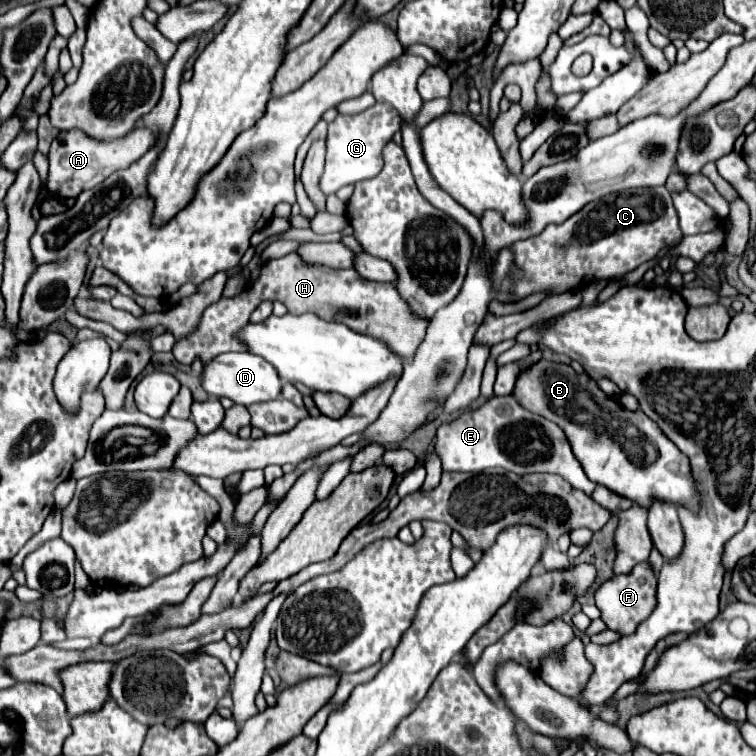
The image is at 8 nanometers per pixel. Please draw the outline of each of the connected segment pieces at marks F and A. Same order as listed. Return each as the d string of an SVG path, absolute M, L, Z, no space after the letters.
M640 563L628 575L616 575L614 579L600 585L596 591L596 605L608 629L618 631L621 636L634 633L640 621L648 617L656 605L656 575L652 573L650 565Z
M78 129L60 131L60 135L52 141L52 147L48 153L50 171L48 171L46 187L48 187L48 191L52 191L60 197L76 197L82 191L92 189L98 183L102 183L112 171L132 165L136 159L140 159L144 155L144 151L148 151L148 147L152 147L152 141L154 141L154 133L148 129L132 131L130 135L124 135L120 139L108 141L108 143L90 139L88 135L84 135Z

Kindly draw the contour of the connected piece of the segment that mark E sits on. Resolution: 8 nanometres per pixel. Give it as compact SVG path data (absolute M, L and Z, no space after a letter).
M514 395L492 397L482 407L462 413L452 423L440 425L434 447L442 459L444 471L448 473L476 473L492 467L502 467L516 475L560 475L564 481L584 491L586 495L592 495L596 487L596 483L586 477L580 461L574 457L564 431L542 415L520 407Z

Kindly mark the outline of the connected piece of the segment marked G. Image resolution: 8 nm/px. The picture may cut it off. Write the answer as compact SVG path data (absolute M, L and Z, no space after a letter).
M376 103L356 115L338 115L328 125L328 153L326 167L320 177L320 189L324 195L336 193L344 185L354 185L364 179L372 179L382 171L382 149L400 131L400 115L388 103Z

